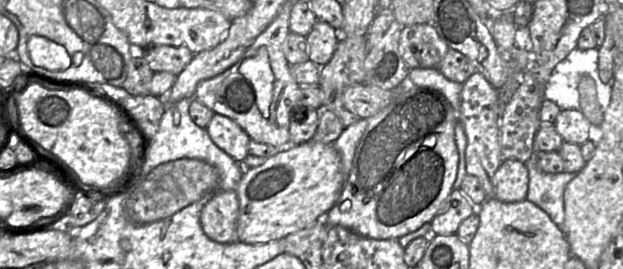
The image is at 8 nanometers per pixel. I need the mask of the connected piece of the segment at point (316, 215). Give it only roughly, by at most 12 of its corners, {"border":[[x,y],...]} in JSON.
{"border":[[333,144],[244,169],[237,240],[265,244],[324,218],[344,186]]}

